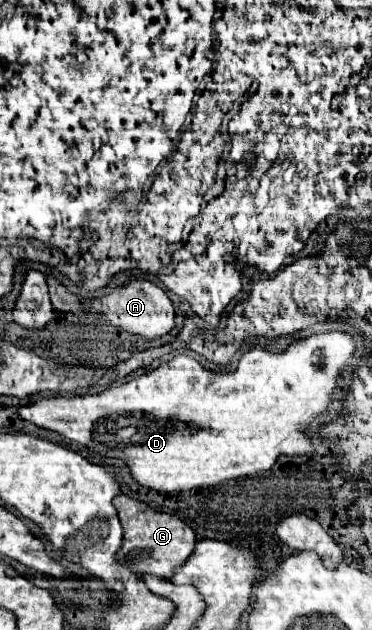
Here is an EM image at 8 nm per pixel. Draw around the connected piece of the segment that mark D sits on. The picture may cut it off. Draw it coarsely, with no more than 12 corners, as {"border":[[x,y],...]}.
{"border":[[352,336],[16,414],[158,492],[308,454]]}

